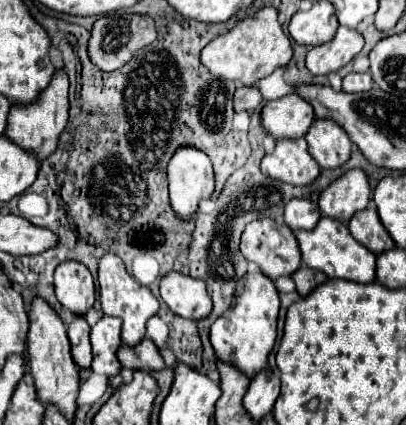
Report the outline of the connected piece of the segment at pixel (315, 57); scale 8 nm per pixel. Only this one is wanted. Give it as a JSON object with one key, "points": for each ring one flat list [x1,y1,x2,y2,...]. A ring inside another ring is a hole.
{"points":[[339,26,335,38,327,44,315,46,307,54,307,68,311,74,329,74,343,68,349,60,353,60,363,48,363,36,359,30]]}

